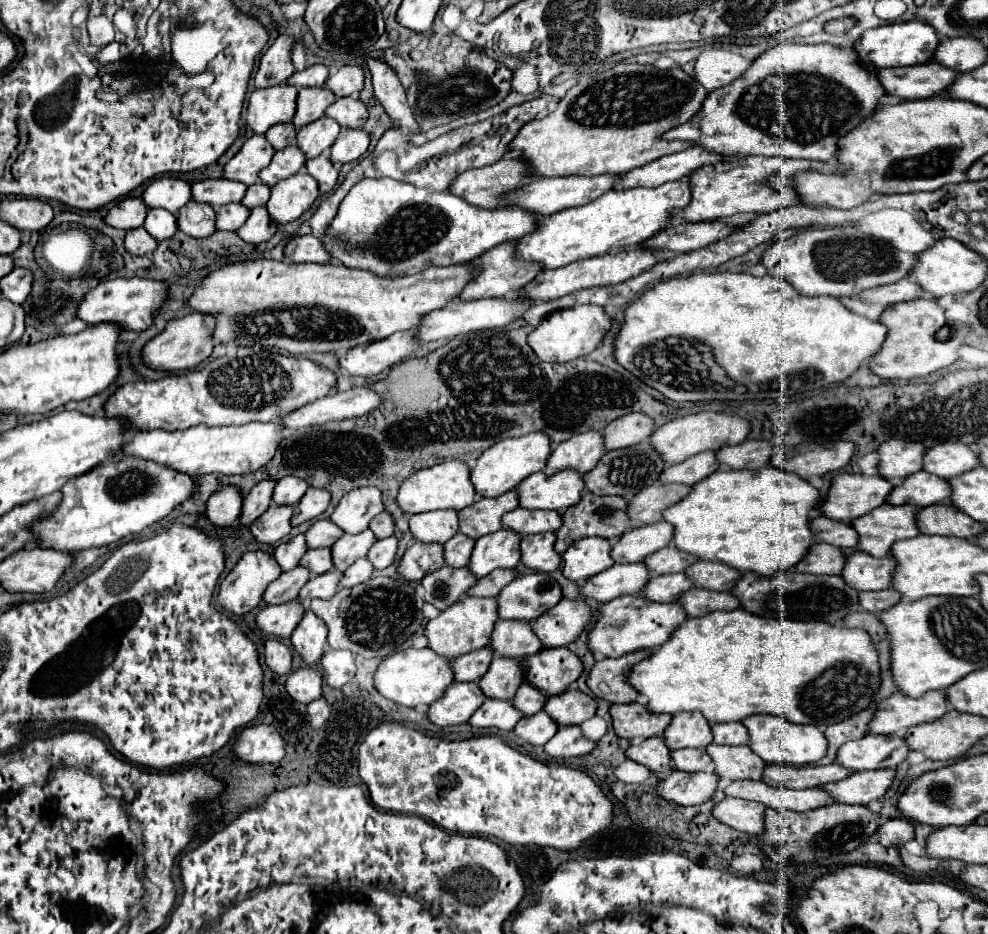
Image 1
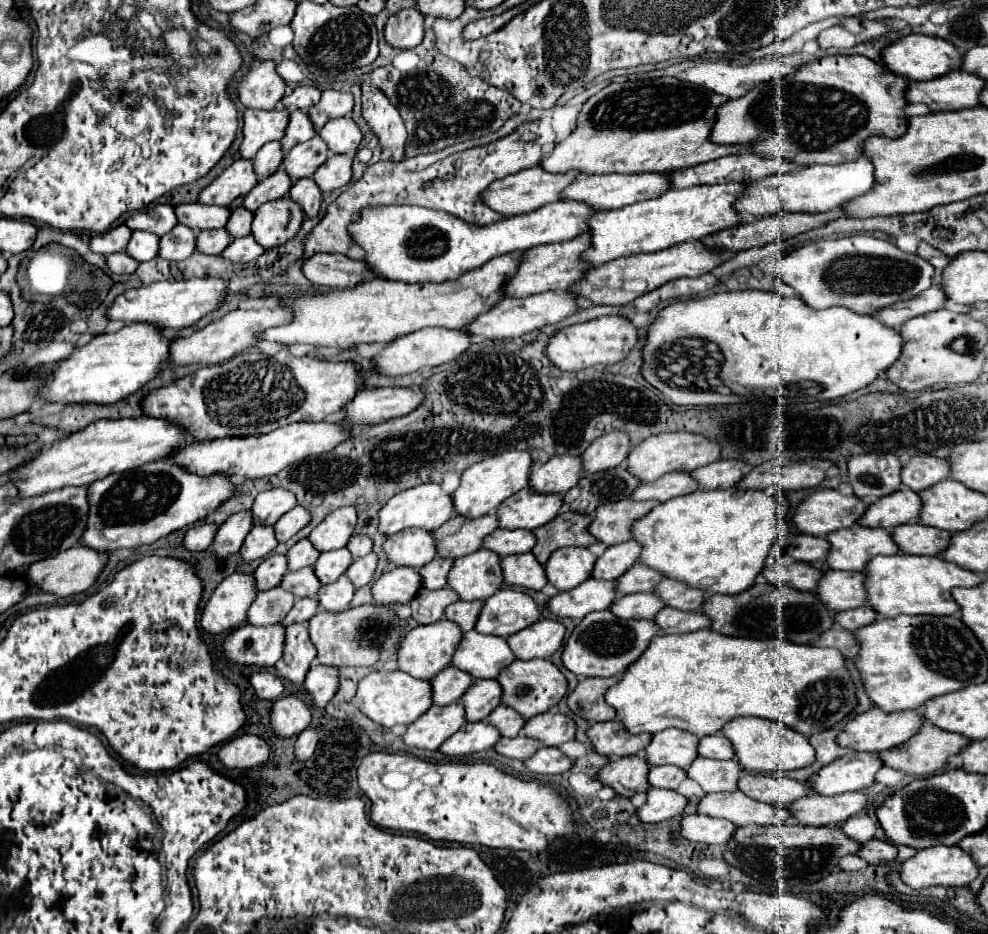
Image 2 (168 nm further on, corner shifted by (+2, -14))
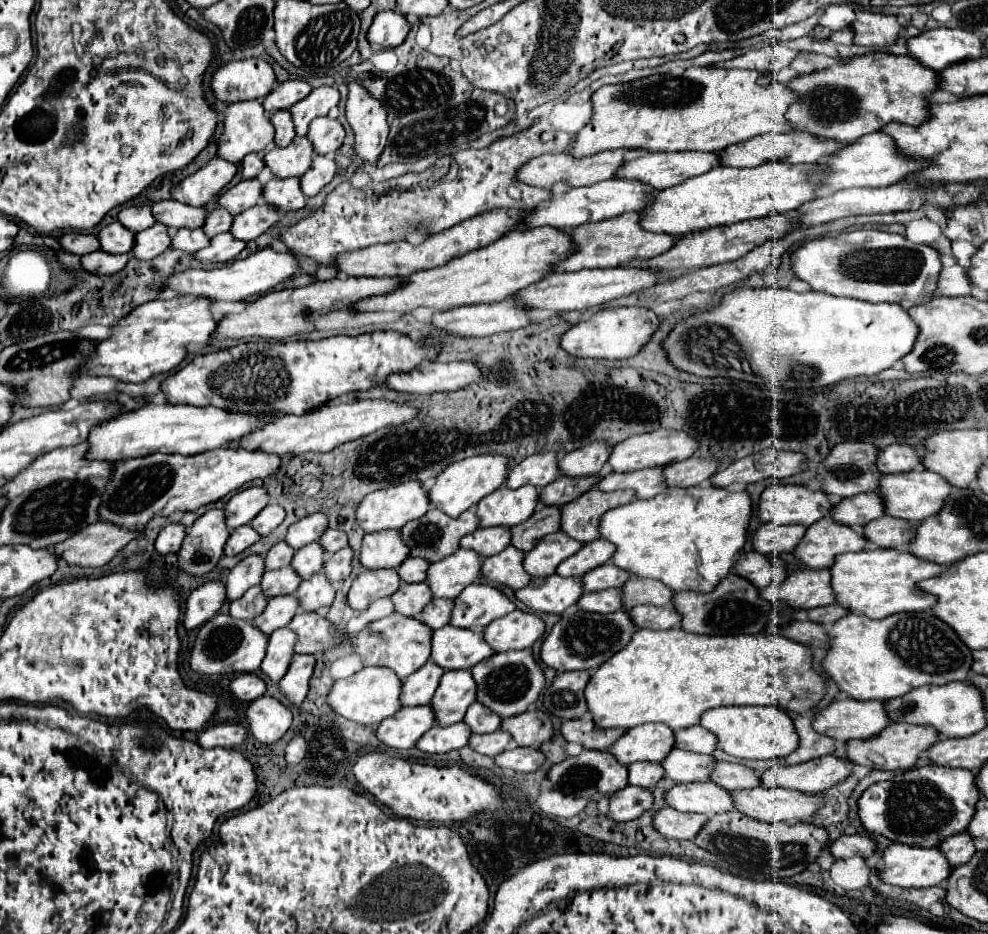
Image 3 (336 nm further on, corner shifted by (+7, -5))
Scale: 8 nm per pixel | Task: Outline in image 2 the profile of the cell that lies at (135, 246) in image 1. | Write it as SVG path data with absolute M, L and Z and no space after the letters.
M124 250L118 254L108 254L106 264L114 274L132 274L138 268L138 260L130 258Z

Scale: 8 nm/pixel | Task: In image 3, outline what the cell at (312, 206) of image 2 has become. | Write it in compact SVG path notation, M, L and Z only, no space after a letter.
M271 179L263 185L263 201L279 211L297 211L305 207L299 179Z

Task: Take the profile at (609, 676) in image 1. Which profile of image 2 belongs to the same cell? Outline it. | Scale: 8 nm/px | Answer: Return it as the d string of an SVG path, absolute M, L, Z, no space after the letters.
M586 678L582 680L576 690L568 696L568 708L576 714L586 718L588 722L606 722L614 720L614 708L606 702L604 694L610 686L614 686L620 678Z

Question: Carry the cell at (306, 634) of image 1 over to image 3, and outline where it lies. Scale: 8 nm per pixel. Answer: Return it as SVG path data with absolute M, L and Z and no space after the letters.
M277 629L269 635L269 645L267 645L267 655L261 663L261 671L271 679L271 681L281 681L281 677L289 669L289 661L293 657L293 645L297 637L287 629Z

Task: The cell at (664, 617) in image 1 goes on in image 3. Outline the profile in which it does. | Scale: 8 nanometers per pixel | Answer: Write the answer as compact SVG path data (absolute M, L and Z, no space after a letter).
M573 607L573 611L561 613L561 619L553 625L549 635L543 639L541 645L541 661L547 667L553 667L555 671L595 671L601 663L605 663L609 657L613 657L617 651L621 651L631 635L635 631L635 625L627 611L615 611L609 615L597 615L597 613L585 613Z

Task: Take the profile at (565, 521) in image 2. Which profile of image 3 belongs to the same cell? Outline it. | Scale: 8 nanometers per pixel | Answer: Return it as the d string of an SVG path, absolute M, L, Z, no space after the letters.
M541 507L525 523L511 529L511 545L527 553L529 549L535 547L539 539L559 531L559 521L561 521L559 507Z

